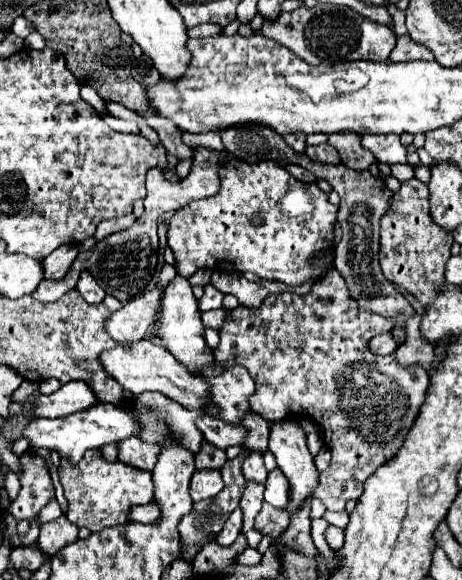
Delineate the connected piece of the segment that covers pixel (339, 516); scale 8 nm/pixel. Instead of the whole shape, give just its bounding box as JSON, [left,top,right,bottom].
[322,510,350,528]

